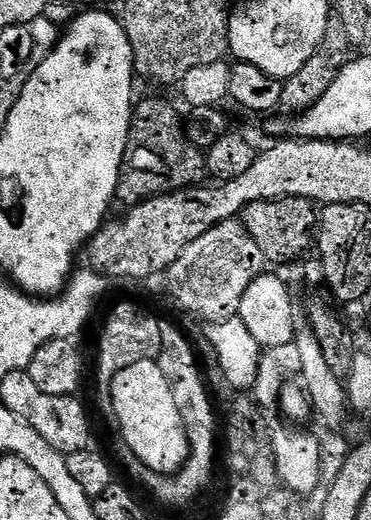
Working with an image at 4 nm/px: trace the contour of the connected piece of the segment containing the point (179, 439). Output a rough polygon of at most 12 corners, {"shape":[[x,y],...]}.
{"shape":[[152,357],[110,385],[124,449],[159,476],[189,455],[171,384]]}

